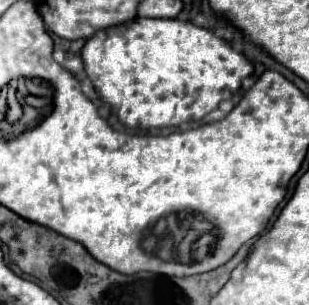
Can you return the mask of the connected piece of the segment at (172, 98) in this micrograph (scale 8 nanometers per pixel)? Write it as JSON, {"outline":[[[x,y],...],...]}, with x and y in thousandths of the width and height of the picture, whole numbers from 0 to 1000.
{"outline":[[[440,59],[395,85],[324,98],[265,157],[265,197],[324,321],[362,348],[362,367],[382,374],[408,420],[537,420],[654,393],[718,328],[751,328],[783,262],[822,243],[822,210],[783,170],[764,170],[744,138],[706,125],[686,98],[550,59]]]}

